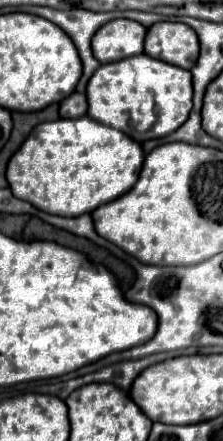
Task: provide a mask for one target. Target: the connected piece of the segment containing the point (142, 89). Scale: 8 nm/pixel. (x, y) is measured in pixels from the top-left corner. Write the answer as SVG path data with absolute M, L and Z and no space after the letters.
M147 54L123 58L119 62L101 64L87 84L89 112L93 120L127 132L137 142L163 138L175 132L193 108L191 72Z

